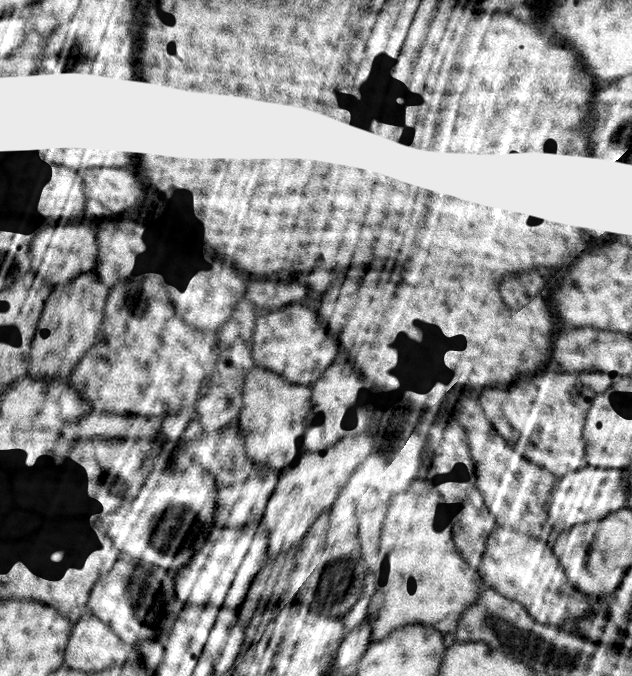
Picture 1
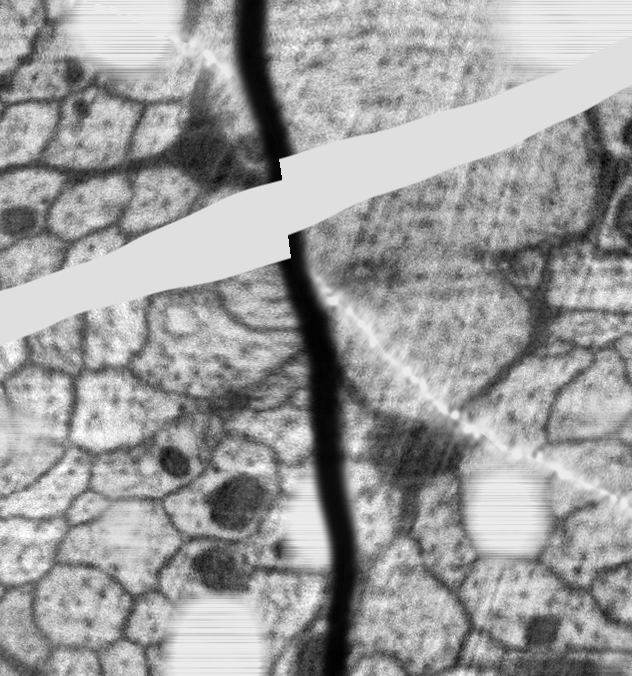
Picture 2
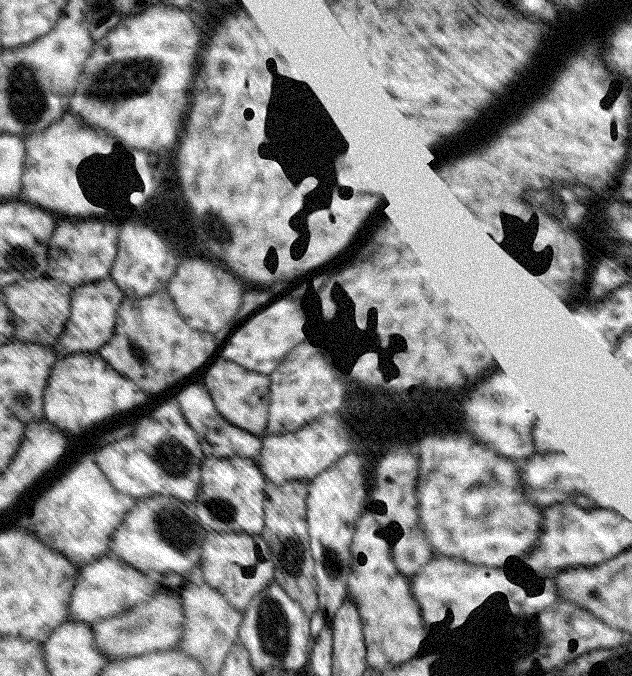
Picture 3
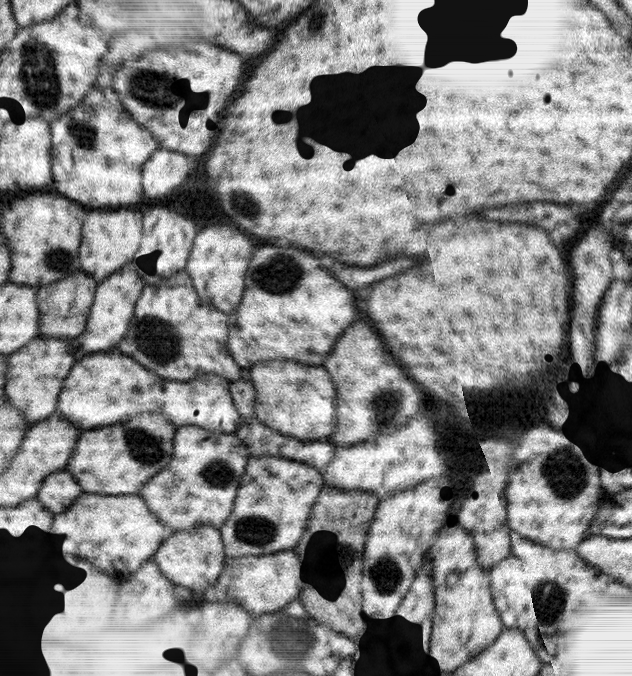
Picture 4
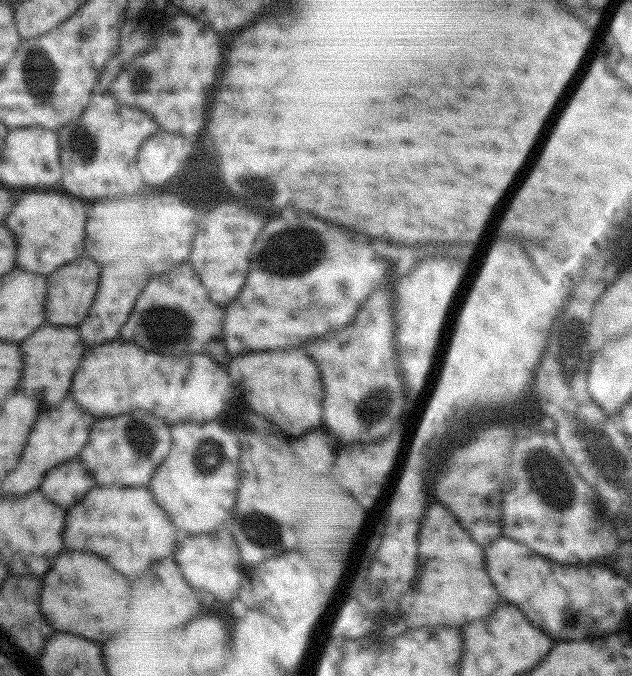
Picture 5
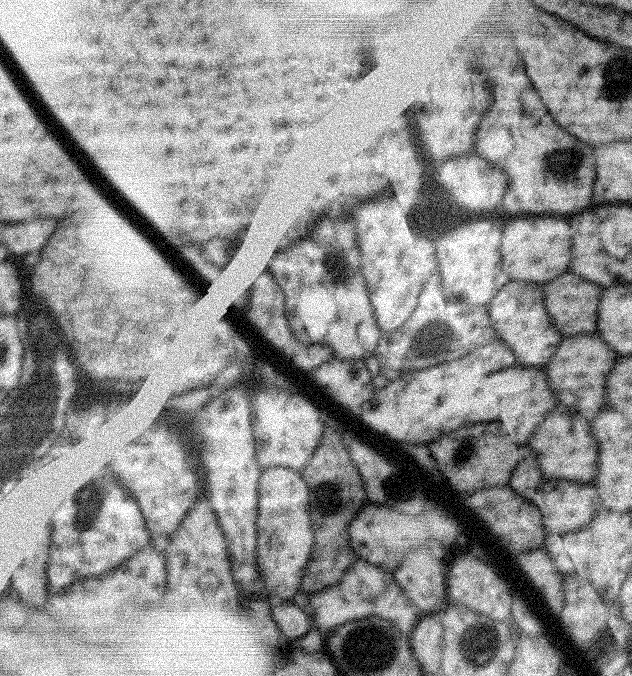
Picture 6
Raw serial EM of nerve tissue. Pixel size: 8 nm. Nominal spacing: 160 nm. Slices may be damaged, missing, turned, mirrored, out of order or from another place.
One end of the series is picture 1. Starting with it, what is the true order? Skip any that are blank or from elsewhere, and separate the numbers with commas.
1, 2, 3, 4, 5, 6

